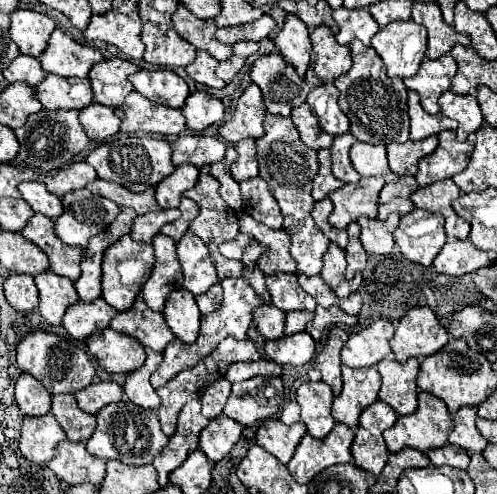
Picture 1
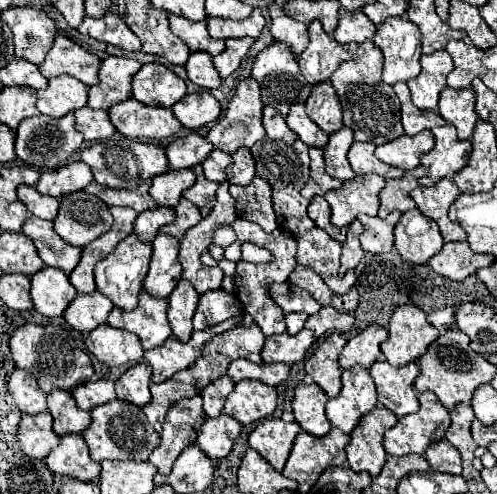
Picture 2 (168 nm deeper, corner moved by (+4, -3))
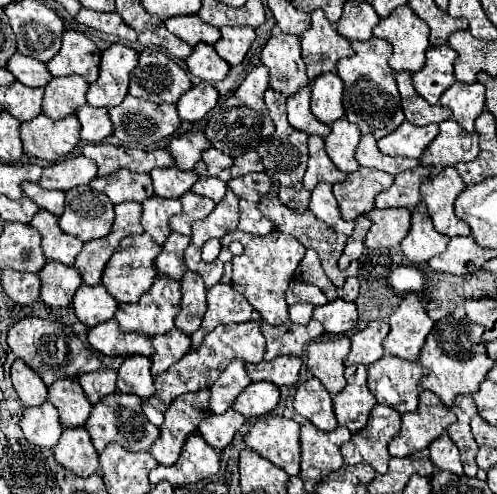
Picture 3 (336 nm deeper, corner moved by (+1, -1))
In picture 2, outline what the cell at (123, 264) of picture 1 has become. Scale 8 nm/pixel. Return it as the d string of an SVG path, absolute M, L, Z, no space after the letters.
M129 234L127 238L123 238L115 250L103 258L97 266L95 266L95 282L97 282L97 290L101 294L105 294L115 306L123 308L123 310L133 310L137 306L137 296L143 288L143 278L147 274L149 268L149 260L153 254L153 246L141 242L135 234Z

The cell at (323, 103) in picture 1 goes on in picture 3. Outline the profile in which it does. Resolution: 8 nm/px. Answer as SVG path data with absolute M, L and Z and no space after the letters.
M334 72L322 74L312 82L310 108L320 122L334 124L344 116L342 90L344 90L344 84Z

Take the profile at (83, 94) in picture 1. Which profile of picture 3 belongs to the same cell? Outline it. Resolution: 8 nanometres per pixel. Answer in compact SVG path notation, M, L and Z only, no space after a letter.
M82 76L52 78L52 82L46 84L42 112L54 120L62 120L74 114L78 106L86 104L86 90L88 82Z

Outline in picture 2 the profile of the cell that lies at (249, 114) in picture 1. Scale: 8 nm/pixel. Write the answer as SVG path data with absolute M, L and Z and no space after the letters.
M245 78L241 80L241 84L237 86L237 92L235 96L231 98L229 106L227 106L227 112L225 112L225 118L217 120L209 134L207 134L207 140L217 148L217 150L223 150L227 154L233 154L237 148L245 146L245 148L251 148L257 140L261 140L265 136L265 128L261 124L261 112L263 112L263 102L261 102L261 92L259 92L259 82L255 78Z

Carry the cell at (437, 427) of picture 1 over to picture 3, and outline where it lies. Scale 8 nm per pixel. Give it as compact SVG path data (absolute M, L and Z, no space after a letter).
M422 390L416 412L402 416L400 432L390 440L390 456L410 456L426 450L454 422L450 408L430 390Z

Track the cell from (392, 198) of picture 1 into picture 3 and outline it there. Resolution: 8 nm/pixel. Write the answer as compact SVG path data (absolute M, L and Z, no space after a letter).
M424 168L406 170L394 176L394 184L380 192L376 198L376 208L414 208L420 202L420 184L424 178Z

